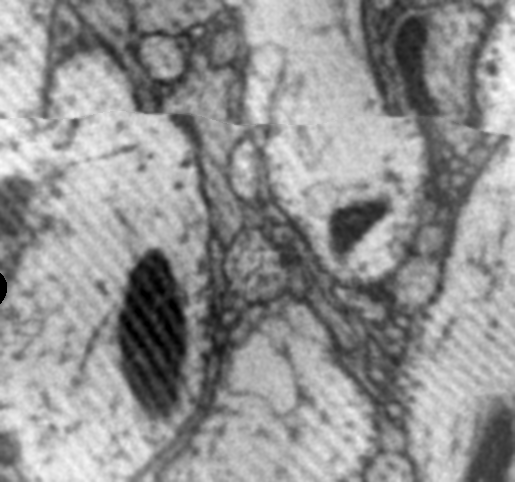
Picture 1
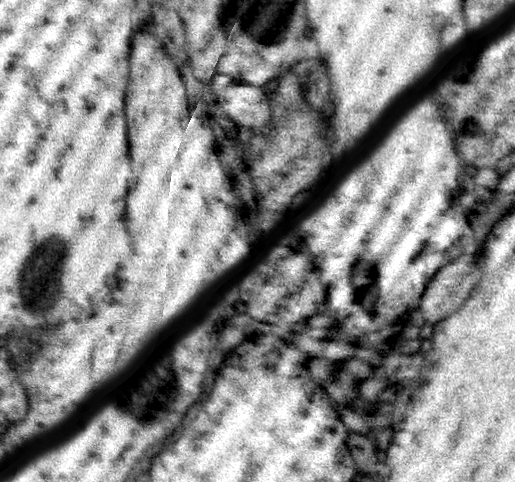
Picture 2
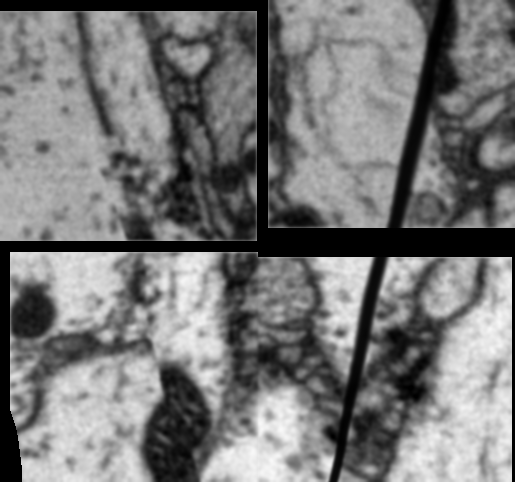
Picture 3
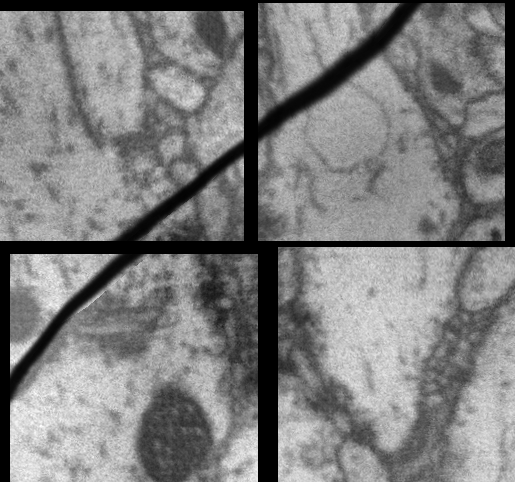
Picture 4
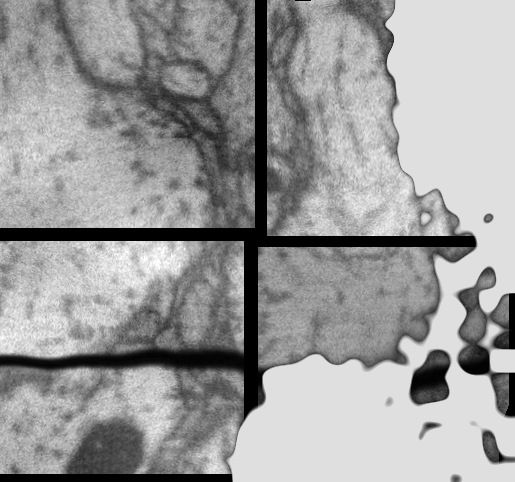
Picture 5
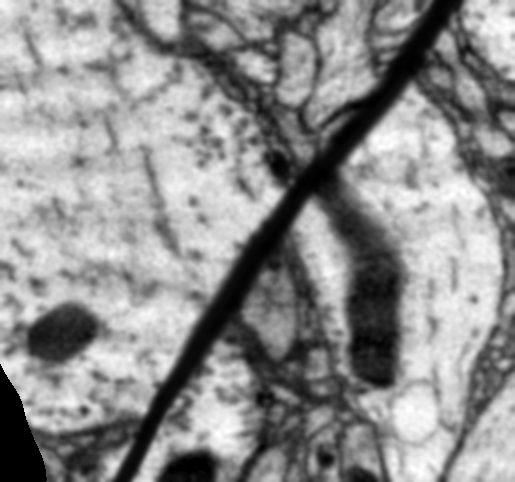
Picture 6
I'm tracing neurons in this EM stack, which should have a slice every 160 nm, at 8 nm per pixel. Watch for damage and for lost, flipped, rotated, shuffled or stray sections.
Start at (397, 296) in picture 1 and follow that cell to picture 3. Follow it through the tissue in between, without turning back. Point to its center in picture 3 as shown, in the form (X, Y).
(446, 289)

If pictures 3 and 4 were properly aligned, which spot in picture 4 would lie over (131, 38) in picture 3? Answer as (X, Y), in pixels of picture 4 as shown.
(125, 64)

